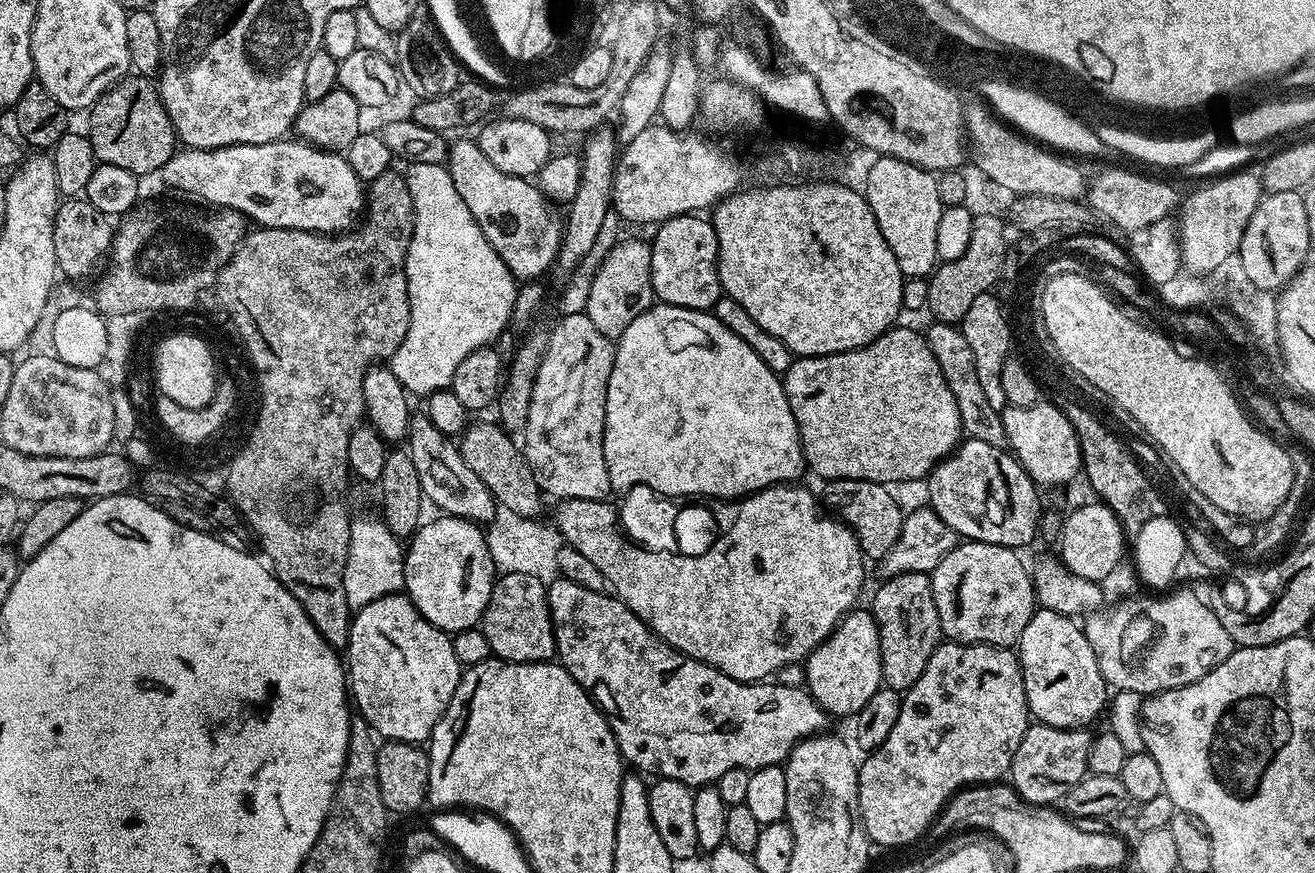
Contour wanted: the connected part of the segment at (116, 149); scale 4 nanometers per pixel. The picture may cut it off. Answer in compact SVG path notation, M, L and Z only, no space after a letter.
M129 74L118 81L109 92L102 93L91 106L88 116L88 128L86 135L88 141L94 146L94 154L101 164L110 166L122 166L122 170L130 170L137 178L145 178L151 174L159 173L166 162L178 150L178 137L170 118L166 114L166 106L160 97L160 89L155 83L152 84L147 75Z

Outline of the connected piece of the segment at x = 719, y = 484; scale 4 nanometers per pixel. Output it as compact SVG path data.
M657 303L655 306L648 308L642 314L638 314L638 318L634 318L634 322L630 322L630 326L626 326L626 330L618 337L614 344L616 357L612 363L610 370L610 382L606 390L606 418L604 419L604 453L606 454L606 470L610 474L610 486L612 492L623 494L630 491L635 484L645 484L652 487L655 492L664 498L715 498L725 502L735 502L741 498L747 498L754 492L761 492L763 488L769 488L775 484L787 484L796 482L801 479L800 475L806 472L804 463L804 451L800 445L800 435L798 434L798 426L794 422L794 414L790 410L790 402L784 393L784 386L781 377L770 370L770 366L766 366L766 362L762 362L762 358L758 358L758 354L754 354L754 350L750 350L750 346L746 346L746 342L742 342L742 338L738 338L738 334L730 334L730 330L726 330L726 326L722 326L722 322L718 322L718 318L711 311L705 310L699 312L693 308L679 308L673 304Z

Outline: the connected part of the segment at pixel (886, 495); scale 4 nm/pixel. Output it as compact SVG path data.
M838 480L827 485L822 492L822 504L837 520L844 521L851 528L860 543L860 549L867 559L879 561L885 557L902 534L902 526L906 515L900 509L891 487L869 480Z

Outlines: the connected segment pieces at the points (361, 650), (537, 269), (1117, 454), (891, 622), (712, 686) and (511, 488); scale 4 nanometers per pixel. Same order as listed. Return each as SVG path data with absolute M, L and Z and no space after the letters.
M391 595L370 602L369 605L357 611L355 615L351 617L346 655L348 655L348 660L346 656L346 680L350 685L350 696L354 701L355 711L364 717L364 721L372 727L373 733L384 740L397 740L398 742L406 742L407 744L415 744L417 746L423 745L425 741L431 737L434 726L442 718L442 714L448 708L449 702L454 698L454 690L460 684L462 666L458 662L458 658L454 658L452 636L441 630L441 628L434 627L433 624L415 608L407 595Z
M475 139L455 140L451 141L446 161L450 178L454 178L454 190L458 190L462 202L466 202L470 214L474 214L474 222L478 222L482 234L486 234L486 242L494 246L498 258L506 262L517 281L535 281L547 268L549 271L555 265L556 255L560 253L560 240L564 237L564 220L556 220L555 214L552 213L553 201L549 200L531 179L498 170L498 166L494 166L494 162L490 162L490 158L482 154Z
M1072 408L1072 416L1070 422L1074 426L1074 434L1080 443L1080 463L1082 465L1083 479L1088 479L1090 487L1096 491L1095 499L1099 503L1105 504L1110 510L1114 510L1114 514L1120 519L1120 524L1124 527L1125 533L1135 534L1144 523L1152 518L1158 518L1156 512L1161 516L1165 515L1166 504L1160 492L1155 488L1153 481L1147 476L1138 473L1137 469L1141 466L1139 460L1130 460L1128 455L1132 452L1124 445L1119 438L1108 429L1108 425L1103 424L1096 415L1088 415L1088 412L1080 412L1080 408Z
M927 572L898 573L884 580L885 584L872 596L870 611L878 626L883 687L905 693L926 670L930 654L942 642L938 610L932 597L932 578Z
M563 578L553 580L547 585L547 589L548 609L552 615L552 629L556 635L556 656L559 663L582 685L585 692L596 701L596 707L604 713L608 724L612 728L616 744L620 747L621 757L629 765L632 763L634 767L641 768L641 770L636 769L641 773L653 772L651 774L653 777L662 780L677 780L689 786L708 786L718 778L722 778L722 774L726 774L726 770L734 770L735 768L755 770L765 768L771 764L783 765L799 740L806 740L809 736L823 733L827 729L824 727L830 723L828 713L820 709L816 699L803 687L787 687L777 682L741 684L739 680L722 674L718 669L710 667L709 664L690 658L678 651L677 648L671 648L665 640L661 640L652 629L643 624L623 602L617 600L615 595L608 592L586 590L586 586L578 586L578 582L570 582Z
M473 421L461 433L458 447L466 466L485 482L499 505L522 517L537 519L541 515L544 494L534 478L523 449L513 440L515 439L495 421Z

